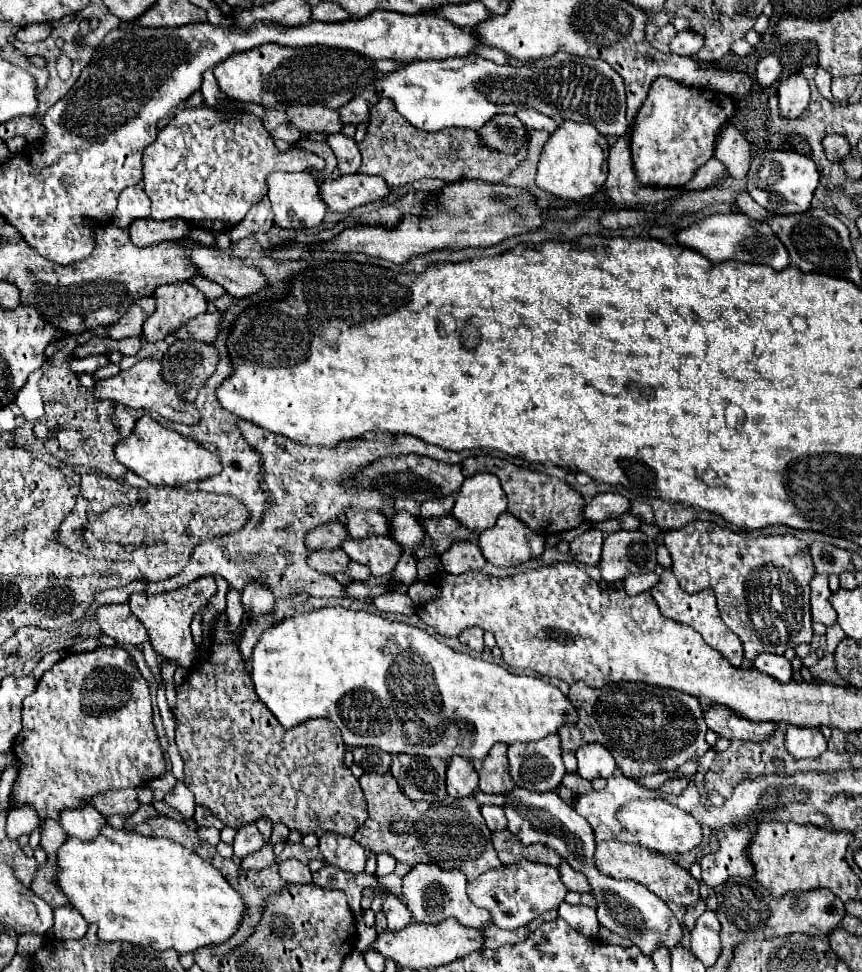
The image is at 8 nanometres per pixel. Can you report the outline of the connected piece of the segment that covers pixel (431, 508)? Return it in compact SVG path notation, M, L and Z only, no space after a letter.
M448 495L444 499L432 499L432 501L424 501L420 505L420 517L430 519L430 517L444 517L450 515L454 507L454 497Z

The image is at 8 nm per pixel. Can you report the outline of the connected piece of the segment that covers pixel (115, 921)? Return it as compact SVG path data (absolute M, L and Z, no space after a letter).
M104 827L102 833L94 839L94 841L86 841L82 843L80 839L66 839L66 843L60 847L58 851L58 883L62 887L62 891L66 893L66 897L70 899L70 905L76 907L84 919L88 923L96 923L100 927L100 939L102 941L130 941L130 943L142 943L142 945L148 945L156 951L166 951L166 949L176 949L178 953L194 953L196 949L200 947L206 947L206 945L214 945L214 943L224 943L228 941L240 927L242 919L244 919L244 913L248 909L246 901L242 899L240 893L236 893L236 889L232 889L232 885L228 883L228 879L206 859L202 859L200 855L196 855L194 851L174 843L174 841L168 841L168 839L158 839L158 837L144 837L140 833L134 833L134 831L116 831L114 827Z

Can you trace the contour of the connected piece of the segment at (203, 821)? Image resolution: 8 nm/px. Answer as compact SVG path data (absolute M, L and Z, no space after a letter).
M198 807L198 813L194 815L194 823L198 825L198 827L216 827L216 829L222 829L224 827L224 823L220 823L214 815L210 815L206 809L202 809L202 807Z

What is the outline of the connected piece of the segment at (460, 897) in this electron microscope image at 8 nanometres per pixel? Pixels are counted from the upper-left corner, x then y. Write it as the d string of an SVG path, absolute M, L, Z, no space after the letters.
M416 865L402 881L402 897L418 923L440 923L446 917L458 919L466 927L484 927L490 921L490 911L476 907L466 895L466 877L462 871L442 871L436 865Z

